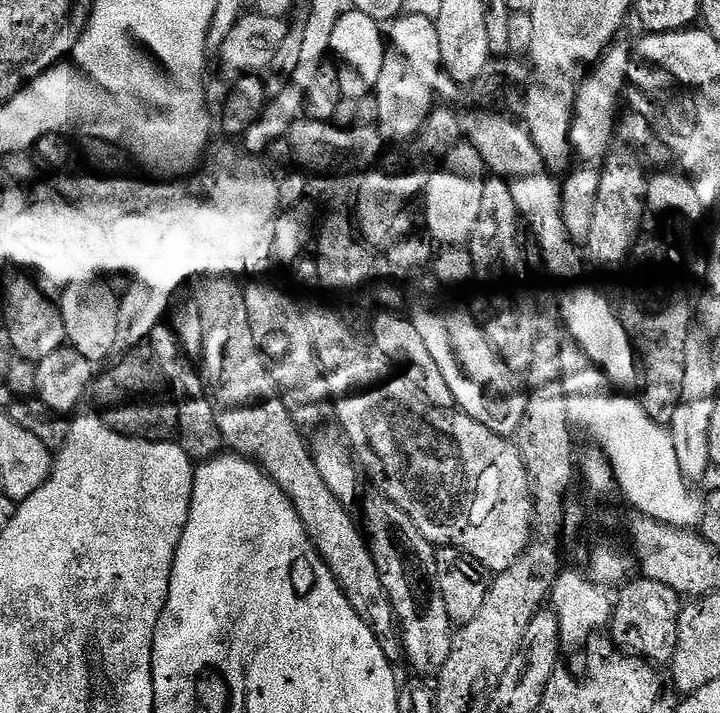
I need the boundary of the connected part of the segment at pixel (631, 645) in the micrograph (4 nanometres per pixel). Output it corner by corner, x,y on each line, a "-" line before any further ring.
636,578
633,584
625,583
619,592
620,597
615,597
612,610
610,625
612,643
626,656
643,658
645,661
653,660
648,661
653,665
667,665
676,649
682,607
681,593
670,590
670,586
662,582
643,578

